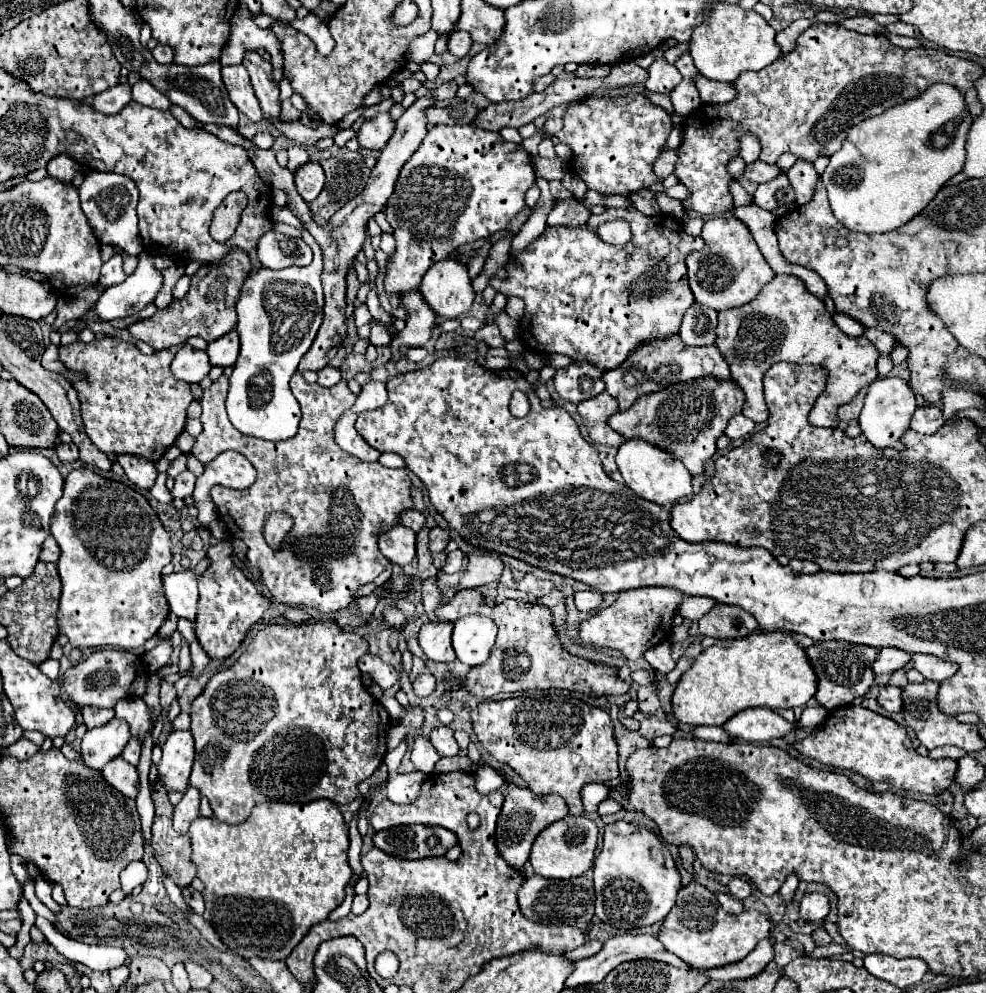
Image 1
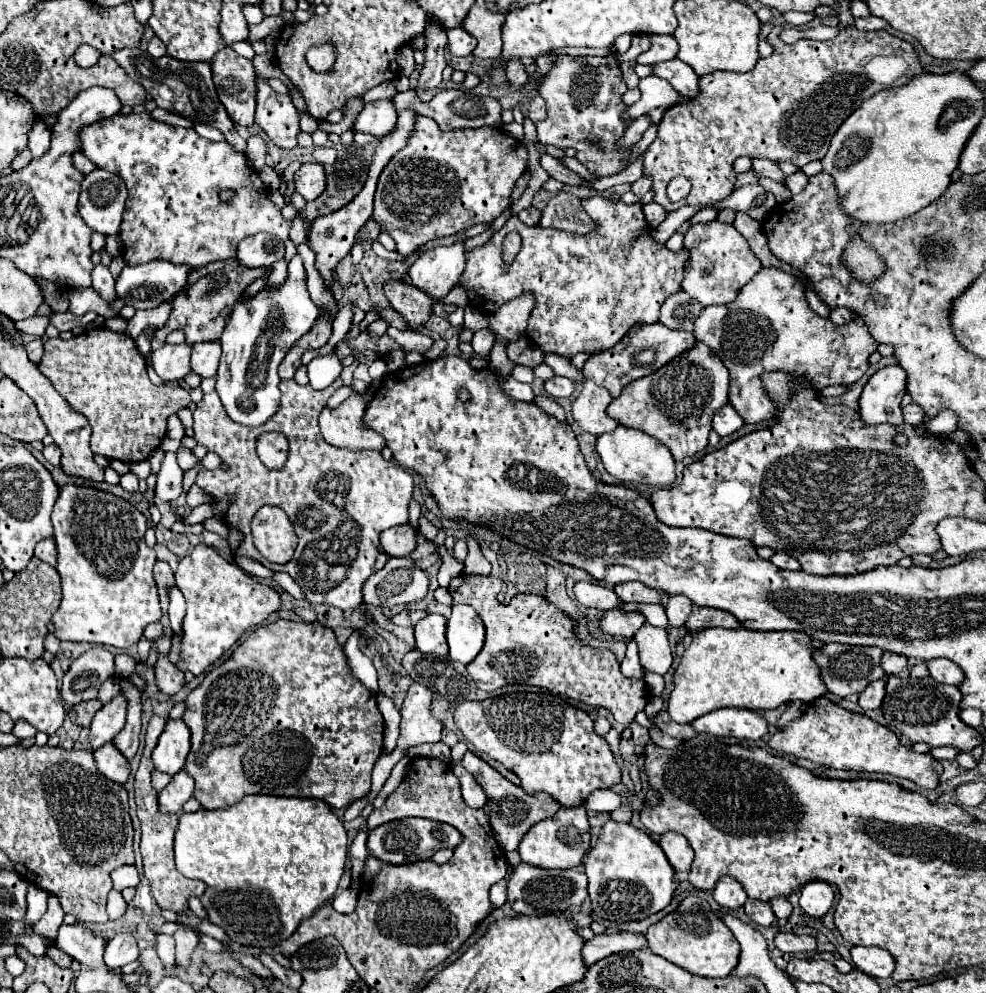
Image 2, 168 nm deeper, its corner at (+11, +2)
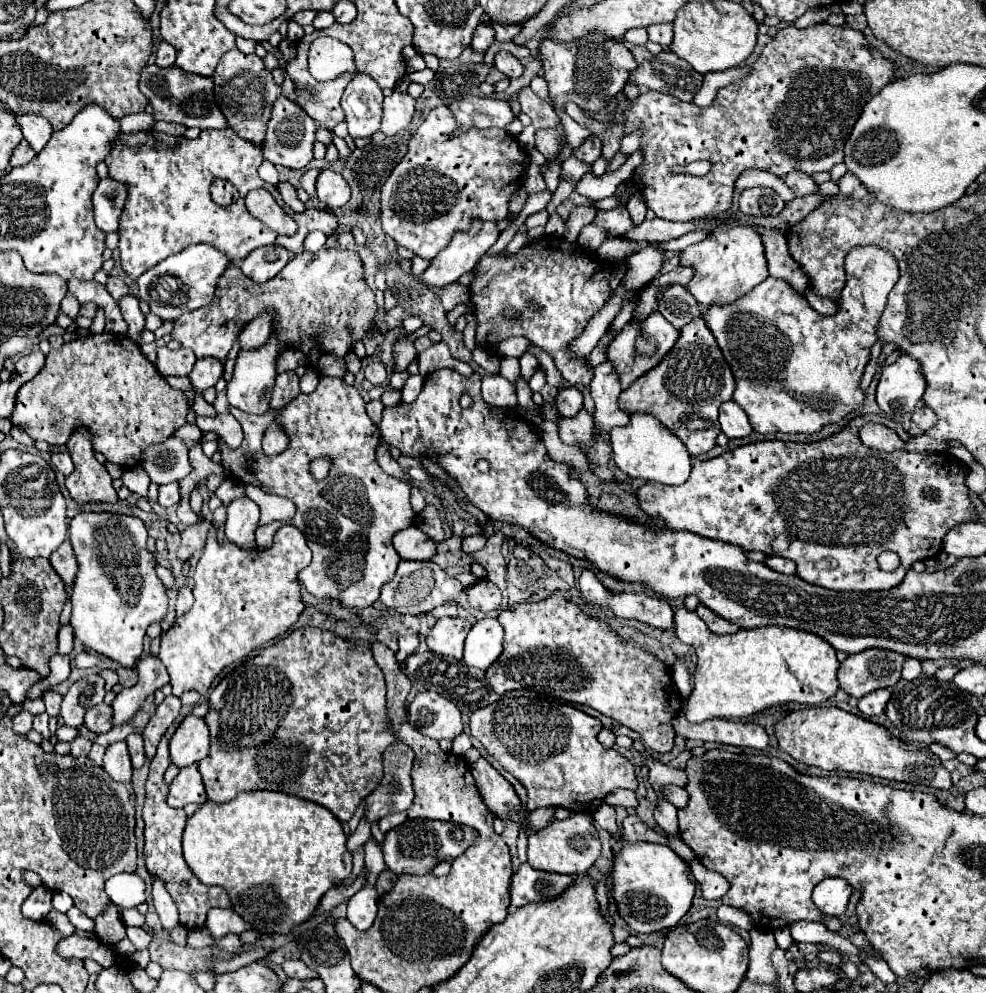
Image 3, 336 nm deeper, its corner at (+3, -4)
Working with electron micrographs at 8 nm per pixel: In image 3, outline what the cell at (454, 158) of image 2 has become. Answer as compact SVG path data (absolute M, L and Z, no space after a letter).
M440 105L416 129L408 153L382 187L382 229L418 257L434 259L448 247L454 231L468 231L474 219L502 221L510 197L524 183L526 169L528 153L514 135L496 127L460 133L450 109Z

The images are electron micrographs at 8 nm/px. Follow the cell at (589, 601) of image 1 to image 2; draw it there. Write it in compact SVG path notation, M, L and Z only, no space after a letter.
M578 581L574 585L574 595L576 599L586 605L586 607L594 607L594 609L602 609L602 611L610 611L610 609L634 609L632 605L624 605L620 603L616 591L612 587L600 585L600 583L590 583L590 581Z

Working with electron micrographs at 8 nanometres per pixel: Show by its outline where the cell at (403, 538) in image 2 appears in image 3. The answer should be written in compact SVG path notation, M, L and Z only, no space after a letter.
M414 525L398 531L392 537L392 545L402 559L410 561L428 561L436 555L436 543Z

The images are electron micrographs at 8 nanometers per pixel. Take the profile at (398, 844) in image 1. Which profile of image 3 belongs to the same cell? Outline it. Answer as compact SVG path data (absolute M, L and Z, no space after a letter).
M414 819L402 823L388 831L382 841L382 853L386 861L386 869L394 875L426 875L440 861L454 861L460 857L470 845L474 845L478 833L466 825L454 825L448 821L430 821L430 819Z

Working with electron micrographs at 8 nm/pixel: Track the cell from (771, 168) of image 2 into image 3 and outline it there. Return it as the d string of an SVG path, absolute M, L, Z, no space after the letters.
M790 171L790 175L784 175L784 183L794 191L796 197L810 195L810 193L814 193L818 189L816 183L810 179L810 175L798 173L798 171Z

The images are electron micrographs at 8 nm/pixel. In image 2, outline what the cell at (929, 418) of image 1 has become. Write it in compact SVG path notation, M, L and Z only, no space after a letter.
M916 403L906 405L902 411L904 411L906 423L910 423L910 425L918 425L918 423L924 421L924 409L920 405L916 405Z

